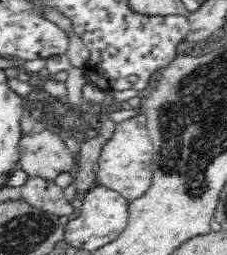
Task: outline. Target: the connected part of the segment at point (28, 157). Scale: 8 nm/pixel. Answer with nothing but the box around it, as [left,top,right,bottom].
[18,129,77,180]

